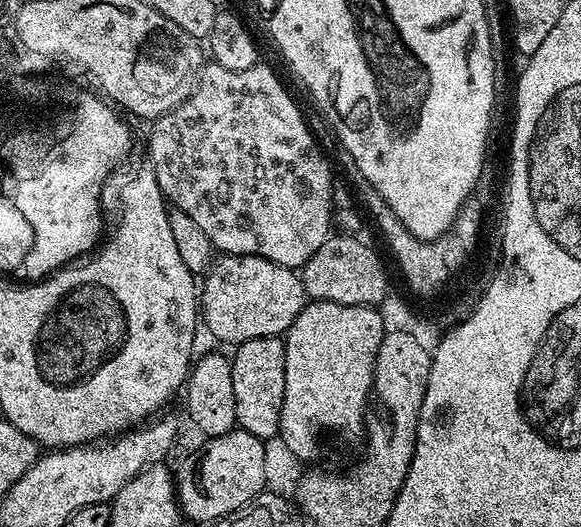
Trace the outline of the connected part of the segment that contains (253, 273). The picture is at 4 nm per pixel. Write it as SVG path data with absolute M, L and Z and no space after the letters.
M216 256L201 281L201 321L207 324L208 331L219 341L238 343L286 334L287 328L297 319L308 301L307 292L303 290L302 276L296 270L264 257Z

